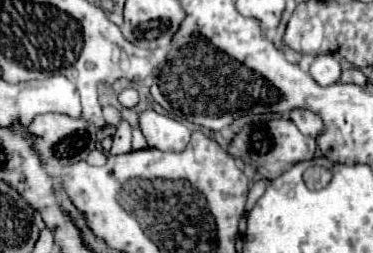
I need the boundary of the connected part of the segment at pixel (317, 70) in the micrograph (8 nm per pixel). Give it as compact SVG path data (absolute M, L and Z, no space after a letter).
M323 53L323 55L315 57L309 73L319 85L331 85L331 83L339 81L341 63L337 61L337 57L333 53Z

